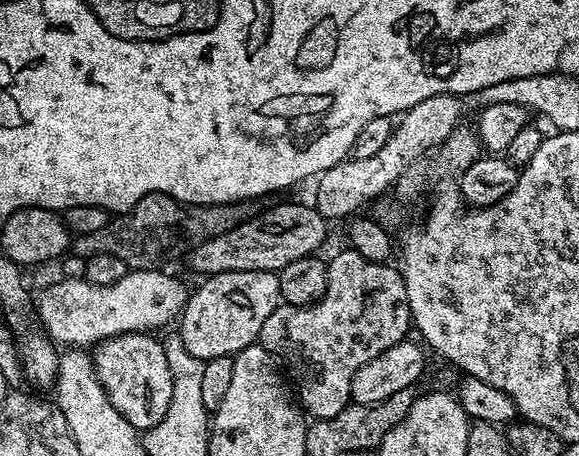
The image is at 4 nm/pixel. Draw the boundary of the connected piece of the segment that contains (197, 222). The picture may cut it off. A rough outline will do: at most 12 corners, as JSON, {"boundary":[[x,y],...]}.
{"boundary":[[146,194],[69,253],[156,270],[275,208],[274,194],[193,206]]}

